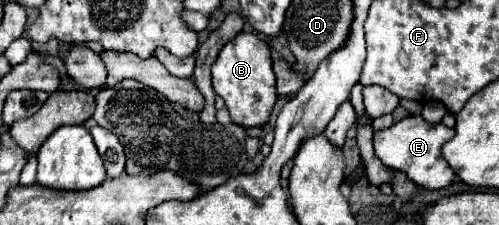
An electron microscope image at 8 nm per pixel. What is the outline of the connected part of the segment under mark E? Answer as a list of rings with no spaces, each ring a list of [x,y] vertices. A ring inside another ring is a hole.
[[[408,116],[390,128],[374,134],[374,152],[382,164],[394,172],[404,172],[414,184],[426,190],[440,190],[452,184],[454,170],[442,158],[442,144],[454,136],[454,128],[444,126],[442,122],[430,124],[422,116]]]

